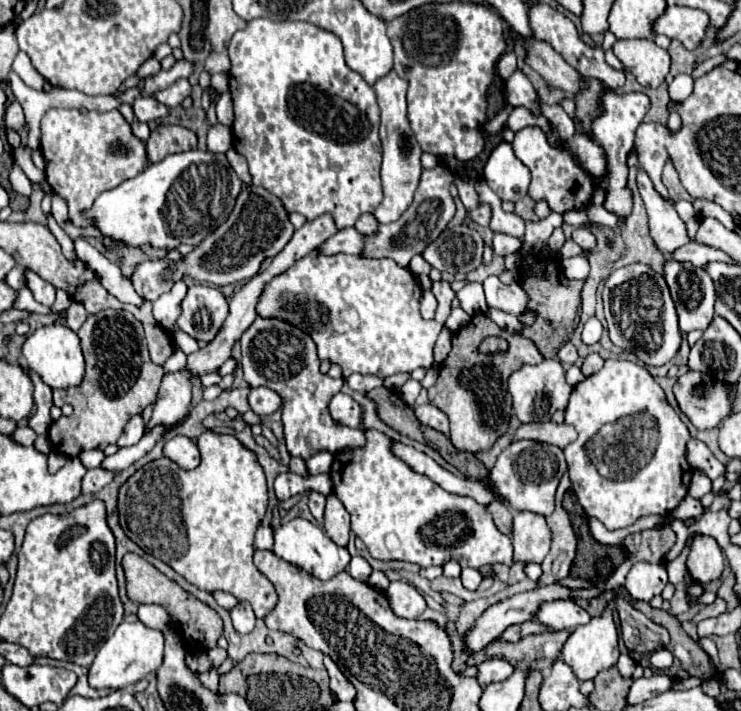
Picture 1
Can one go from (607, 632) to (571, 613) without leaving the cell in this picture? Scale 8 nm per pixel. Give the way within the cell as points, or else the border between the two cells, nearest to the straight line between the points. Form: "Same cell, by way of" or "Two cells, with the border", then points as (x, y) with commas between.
Two cells, with the border (570, 632), (573, 632), (577, 627), (580, 627), (581, 625), (586, 625), (587, 623), (589, 623), (589, 621), (591, 620), (591, 616)

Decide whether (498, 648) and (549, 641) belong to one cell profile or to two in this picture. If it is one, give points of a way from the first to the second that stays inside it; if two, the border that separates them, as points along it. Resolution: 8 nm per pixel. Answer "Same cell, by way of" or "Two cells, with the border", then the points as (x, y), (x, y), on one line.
Same cell, by way of (537, 642)

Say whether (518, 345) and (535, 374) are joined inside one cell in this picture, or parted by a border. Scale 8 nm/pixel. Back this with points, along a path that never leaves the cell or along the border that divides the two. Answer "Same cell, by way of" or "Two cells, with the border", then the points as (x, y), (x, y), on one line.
Two cells, with the border (512, 414), (512, 399), (508, 390), (508, 380), (511, 373), (516, 371), (516, 368), (521, 368), (524, 364), (539, 364), (544, 358)

